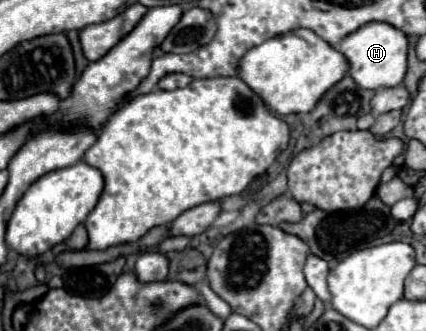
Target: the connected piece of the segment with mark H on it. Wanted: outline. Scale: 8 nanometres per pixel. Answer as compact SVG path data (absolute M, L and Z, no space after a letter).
M371 21L359 27L355 33L347 35L339 43L339 51L349 59L349 75L355 79L359 87L365 89L381 89L381 87L395 87L401 85L407 73L407 51L409 39L403 31L395 29L389 23Z

